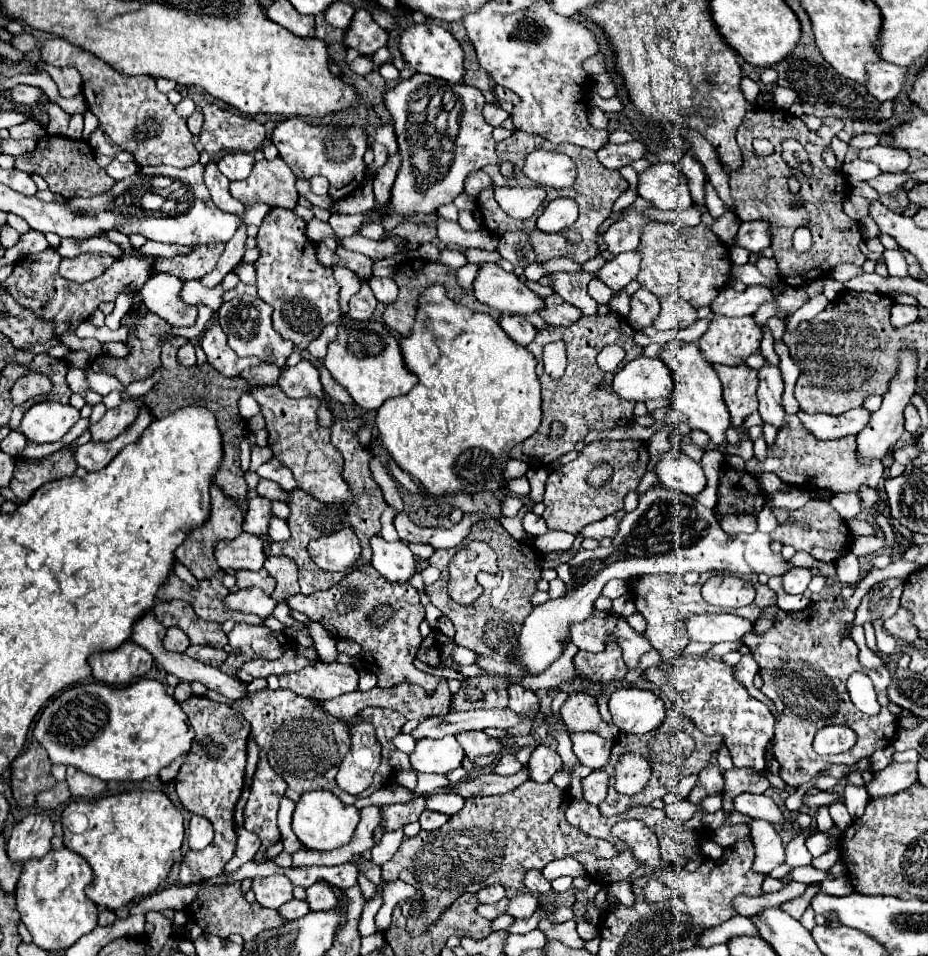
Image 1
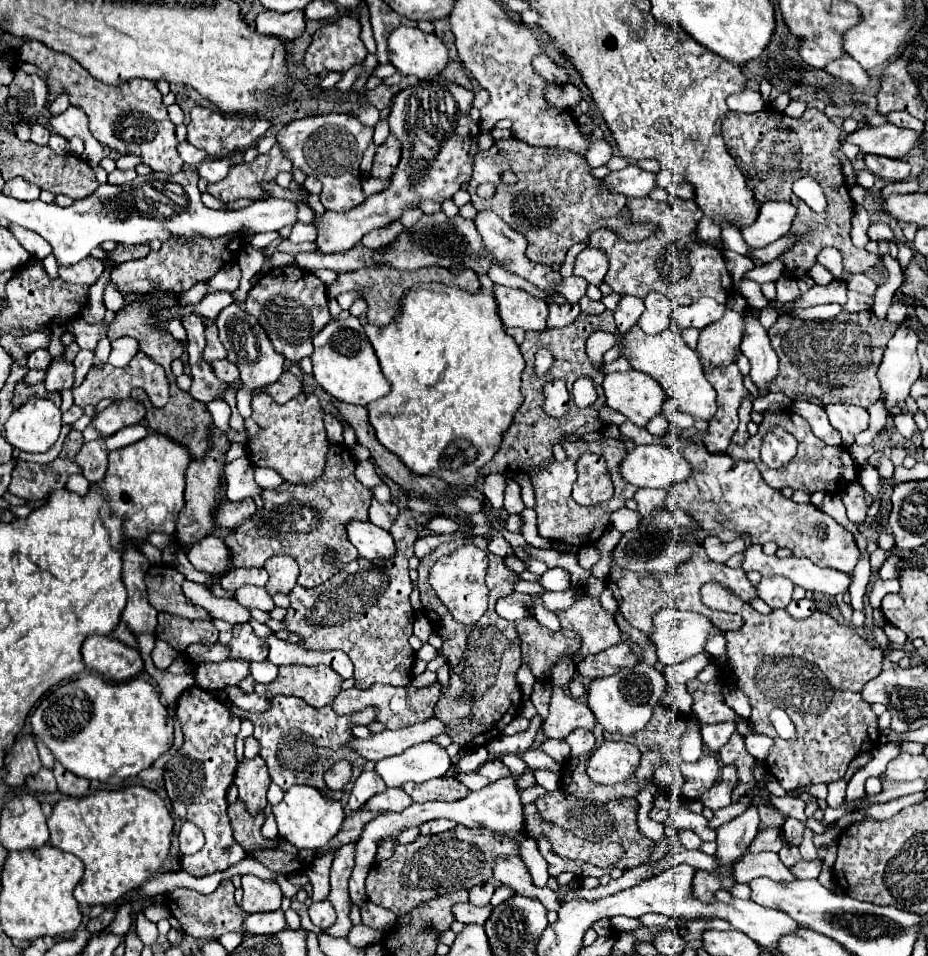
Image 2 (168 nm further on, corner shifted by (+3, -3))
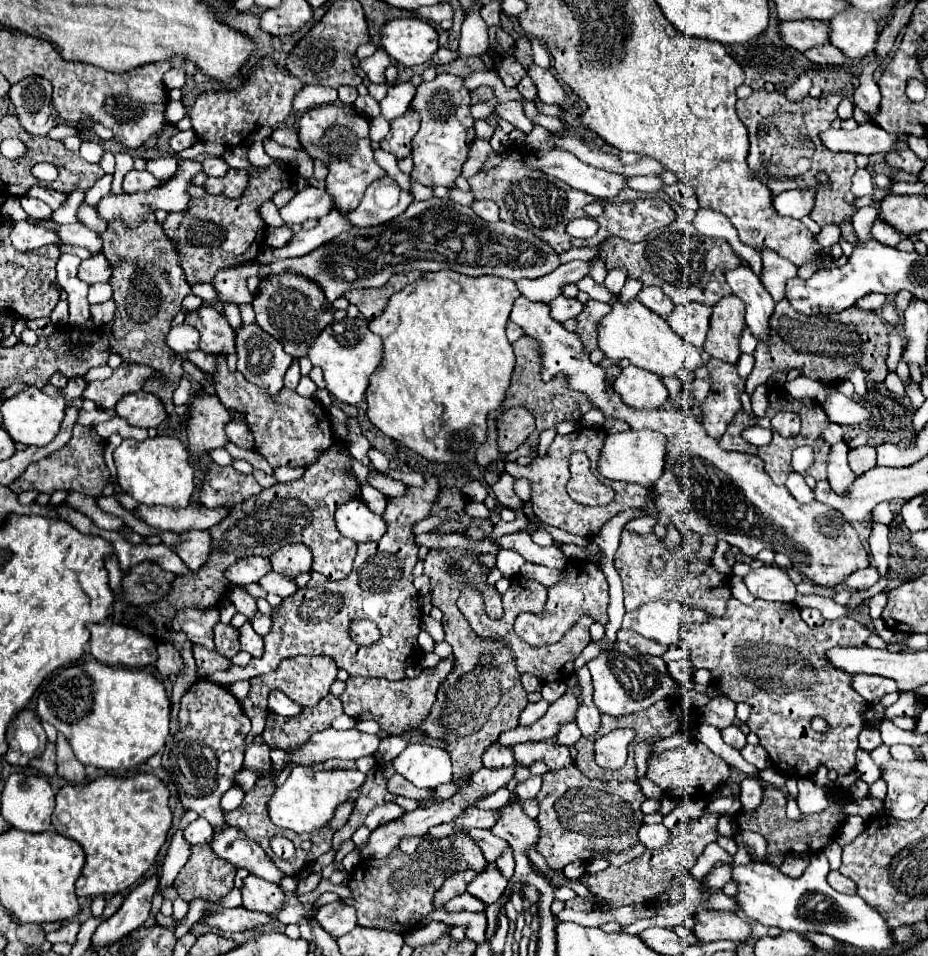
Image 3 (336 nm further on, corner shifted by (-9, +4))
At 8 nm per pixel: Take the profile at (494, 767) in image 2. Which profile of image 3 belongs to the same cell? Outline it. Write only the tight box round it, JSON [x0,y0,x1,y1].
[482,743,514,769]

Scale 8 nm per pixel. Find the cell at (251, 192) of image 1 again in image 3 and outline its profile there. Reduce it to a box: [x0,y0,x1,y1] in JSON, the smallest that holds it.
[206,169,250,197]

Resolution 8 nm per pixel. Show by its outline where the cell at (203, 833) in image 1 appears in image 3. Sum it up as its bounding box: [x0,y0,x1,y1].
[184,817,212,845]

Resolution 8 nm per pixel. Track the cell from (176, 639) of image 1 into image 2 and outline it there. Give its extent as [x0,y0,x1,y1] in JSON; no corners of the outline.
[152,640,178,670]

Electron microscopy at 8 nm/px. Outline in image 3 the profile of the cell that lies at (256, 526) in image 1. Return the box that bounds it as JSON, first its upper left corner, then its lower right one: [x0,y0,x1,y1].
[200,463,262,509]

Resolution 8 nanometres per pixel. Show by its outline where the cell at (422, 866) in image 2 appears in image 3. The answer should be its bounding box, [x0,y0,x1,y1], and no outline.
[350,833,488,933]

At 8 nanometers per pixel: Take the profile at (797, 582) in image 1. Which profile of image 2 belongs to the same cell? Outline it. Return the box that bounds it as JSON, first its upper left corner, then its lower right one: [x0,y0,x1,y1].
[754,576,794,608]

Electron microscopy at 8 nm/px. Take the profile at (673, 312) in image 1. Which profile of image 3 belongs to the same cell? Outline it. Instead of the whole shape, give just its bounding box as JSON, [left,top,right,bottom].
[638,287,674,317]

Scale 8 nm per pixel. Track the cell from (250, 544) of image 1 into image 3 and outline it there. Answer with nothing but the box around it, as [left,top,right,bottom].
[176,531,212,571]

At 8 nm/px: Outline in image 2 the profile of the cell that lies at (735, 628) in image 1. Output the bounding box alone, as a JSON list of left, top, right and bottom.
[650,608,718,666]

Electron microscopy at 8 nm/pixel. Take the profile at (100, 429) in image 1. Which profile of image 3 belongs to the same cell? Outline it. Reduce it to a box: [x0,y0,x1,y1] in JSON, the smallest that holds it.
[114,391,166,427]

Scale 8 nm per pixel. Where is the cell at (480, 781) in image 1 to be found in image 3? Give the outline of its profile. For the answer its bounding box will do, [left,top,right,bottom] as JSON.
[388,773,434,799]

